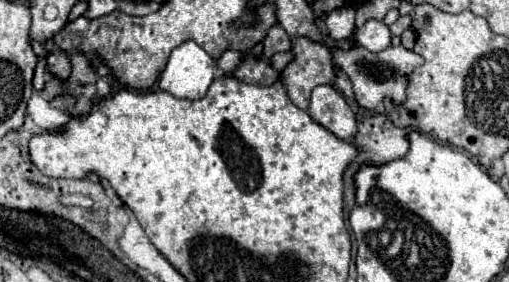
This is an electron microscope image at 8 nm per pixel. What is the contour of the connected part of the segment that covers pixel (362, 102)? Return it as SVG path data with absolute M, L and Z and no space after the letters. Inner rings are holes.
M330 47L332 51L332 63L344 71L354 89L356 103L368 111L376 111L376 107L390 97L394 107L404 105L406 101L406 87L408 87L408 75L416 69L416 65L422 65L422 57L406 47L388 47L380 53L372 53L364 47L354 47L354 49L340 49L340 47Z

